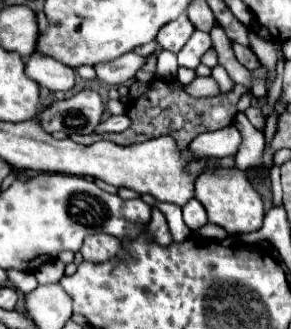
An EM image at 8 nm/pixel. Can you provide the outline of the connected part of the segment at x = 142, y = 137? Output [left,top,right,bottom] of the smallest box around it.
[70,80,248,150]

